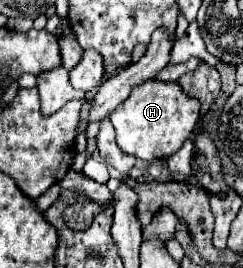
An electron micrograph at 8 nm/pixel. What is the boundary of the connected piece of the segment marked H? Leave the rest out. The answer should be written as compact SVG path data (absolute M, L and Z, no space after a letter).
M148 79L146 83L132 89L130 97L110 113L118 147L124 153L148 163L176 153L184 145L184 141L192 137L198 117L200 101L186 97L178 83L160 83L156 79Z

